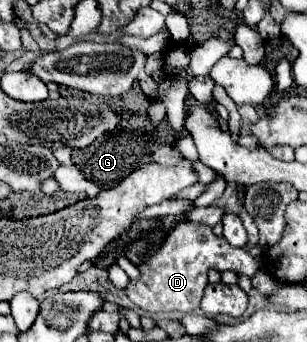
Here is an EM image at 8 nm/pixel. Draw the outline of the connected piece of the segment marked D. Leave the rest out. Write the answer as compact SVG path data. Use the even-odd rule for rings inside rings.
M182 222L178 224L162 244L162 248L150 256L148 262L140 266L142 278L136 282L130 282L126 288L128 298L148 312L192 312L200 306L202 292L208 284L208 270L234 270L240 274L246 274L252 278L260 266L256 258L252 258L242 248L230 246L224 238L214 236L210 226L196 224L196 222Z

